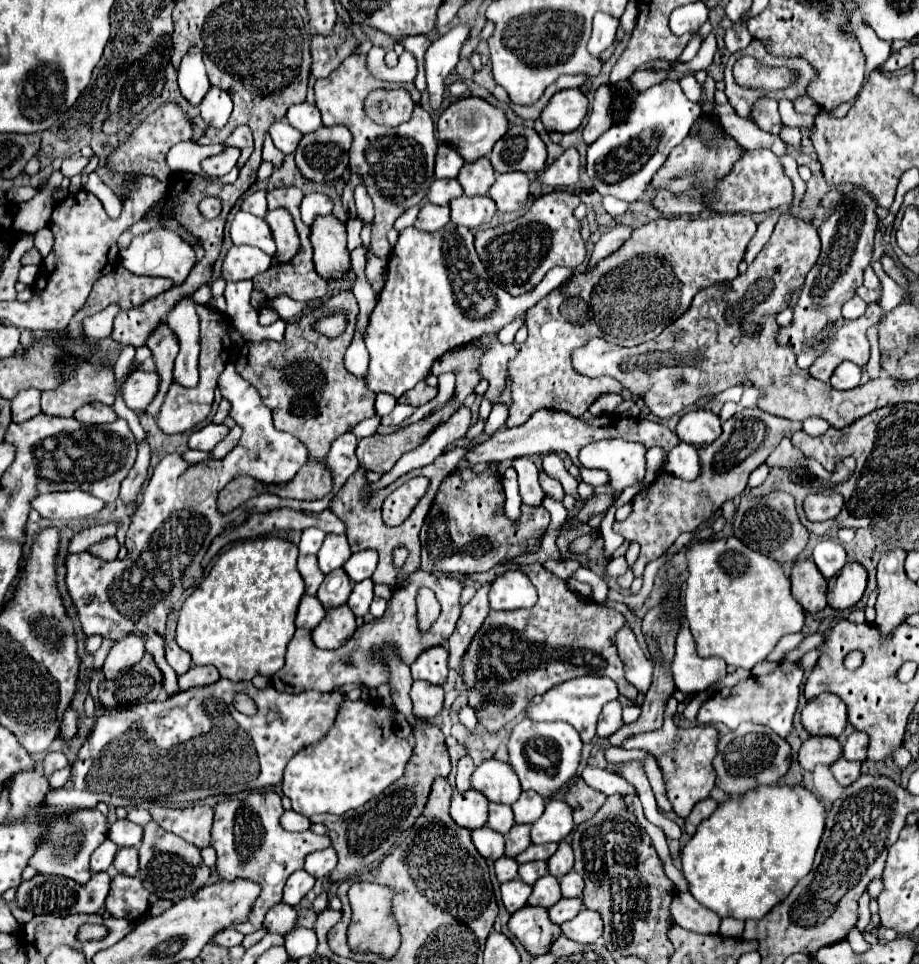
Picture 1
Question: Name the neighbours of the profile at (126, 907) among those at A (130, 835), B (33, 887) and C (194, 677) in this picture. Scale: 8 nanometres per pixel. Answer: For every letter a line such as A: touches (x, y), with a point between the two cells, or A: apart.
A: apart
B: touches (109, 890)
C: apart

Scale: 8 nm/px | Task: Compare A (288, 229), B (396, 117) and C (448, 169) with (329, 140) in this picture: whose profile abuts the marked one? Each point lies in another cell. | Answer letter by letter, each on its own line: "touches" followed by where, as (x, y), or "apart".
A: apart
B: apart
C: apart

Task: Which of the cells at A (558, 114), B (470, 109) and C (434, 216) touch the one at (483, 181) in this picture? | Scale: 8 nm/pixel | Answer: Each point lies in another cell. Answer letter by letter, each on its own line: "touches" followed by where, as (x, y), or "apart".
A: apart
B: touches (476, 159)
C: apart

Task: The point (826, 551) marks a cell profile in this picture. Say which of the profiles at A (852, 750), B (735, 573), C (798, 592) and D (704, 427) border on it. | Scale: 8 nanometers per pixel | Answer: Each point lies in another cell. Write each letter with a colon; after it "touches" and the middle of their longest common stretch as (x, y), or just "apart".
A: apart
B: apart
C: touches (819, 570)
D: apart

